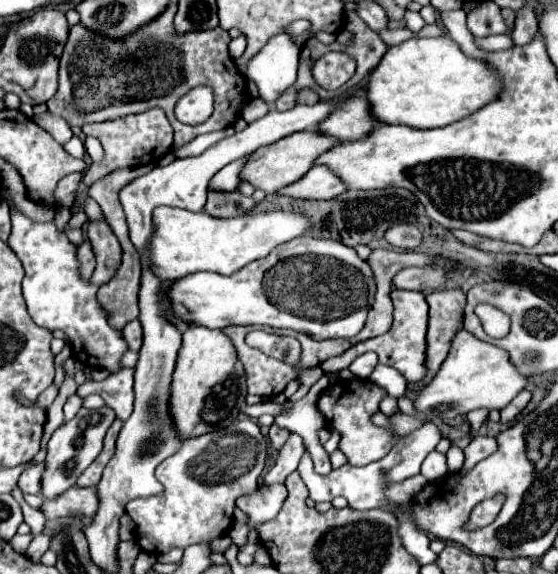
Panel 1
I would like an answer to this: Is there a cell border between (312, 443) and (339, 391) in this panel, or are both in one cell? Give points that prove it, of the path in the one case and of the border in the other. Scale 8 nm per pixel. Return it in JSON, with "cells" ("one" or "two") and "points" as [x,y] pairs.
{"cells":"two","points":[[327,427],[325,416],[318,410],[317,400],[320,394],[327,390],[331,384]]}

